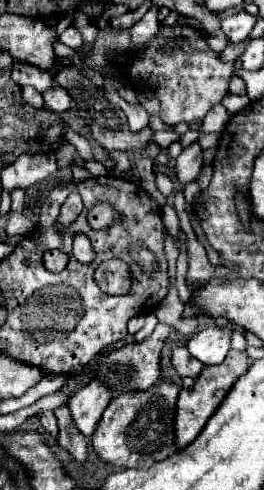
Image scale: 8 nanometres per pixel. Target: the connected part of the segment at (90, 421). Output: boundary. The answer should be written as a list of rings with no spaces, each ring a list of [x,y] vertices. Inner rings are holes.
[[[91,381],[83,389],[79,389],[67,403],[73,423],[79,429],[81,435],[91,437],[95,431],[97,421],[101,419],[101,413],[111,401],[111,391],[107,385],[99,381]]]

